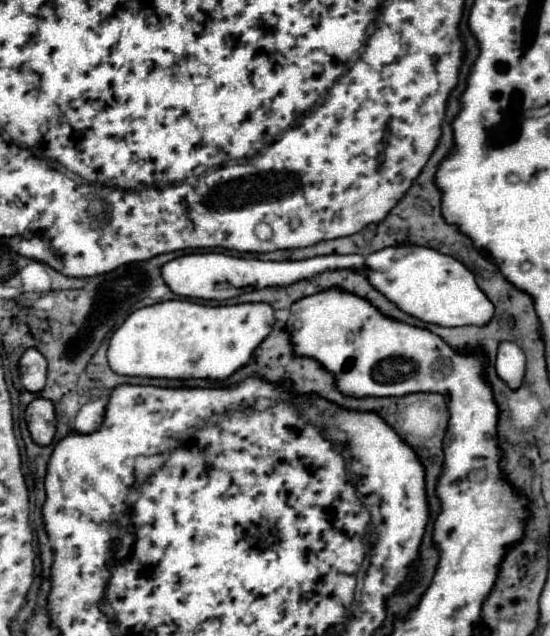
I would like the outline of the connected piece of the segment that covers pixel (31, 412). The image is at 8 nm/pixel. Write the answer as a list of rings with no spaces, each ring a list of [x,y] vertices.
[[[43,397],[33,399],[25,411],[25,419],[27,419],[29,433],[37,445],[45,447],[53,441],[57,421],[55,421],[53,403],[49,399],[43,399]]]

